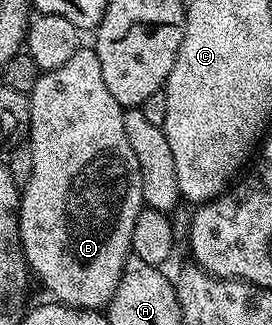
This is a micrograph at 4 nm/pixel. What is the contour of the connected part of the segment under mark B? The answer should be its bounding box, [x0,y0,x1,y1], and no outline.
[20,46,145,309]

